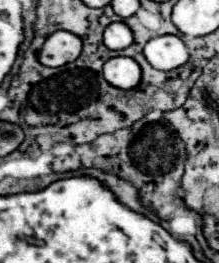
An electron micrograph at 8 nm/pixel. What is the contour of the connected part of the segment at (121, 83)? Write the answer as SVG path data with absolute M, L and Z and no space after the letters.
M117 56L117 58L109 58L103 64L103 78L121 90L131 90L139 84L141 80L141 68L135 60L125 58L125 56Z

